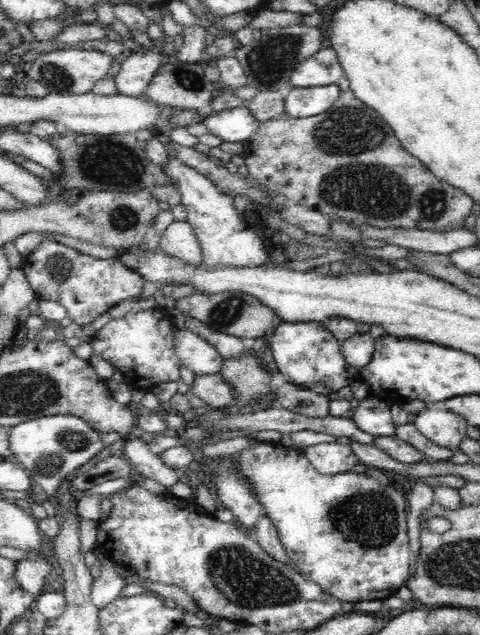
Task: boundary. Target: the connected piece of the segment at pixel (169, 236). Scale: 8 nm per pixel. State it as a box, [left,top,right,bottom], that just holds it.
[159,221,203,265]

